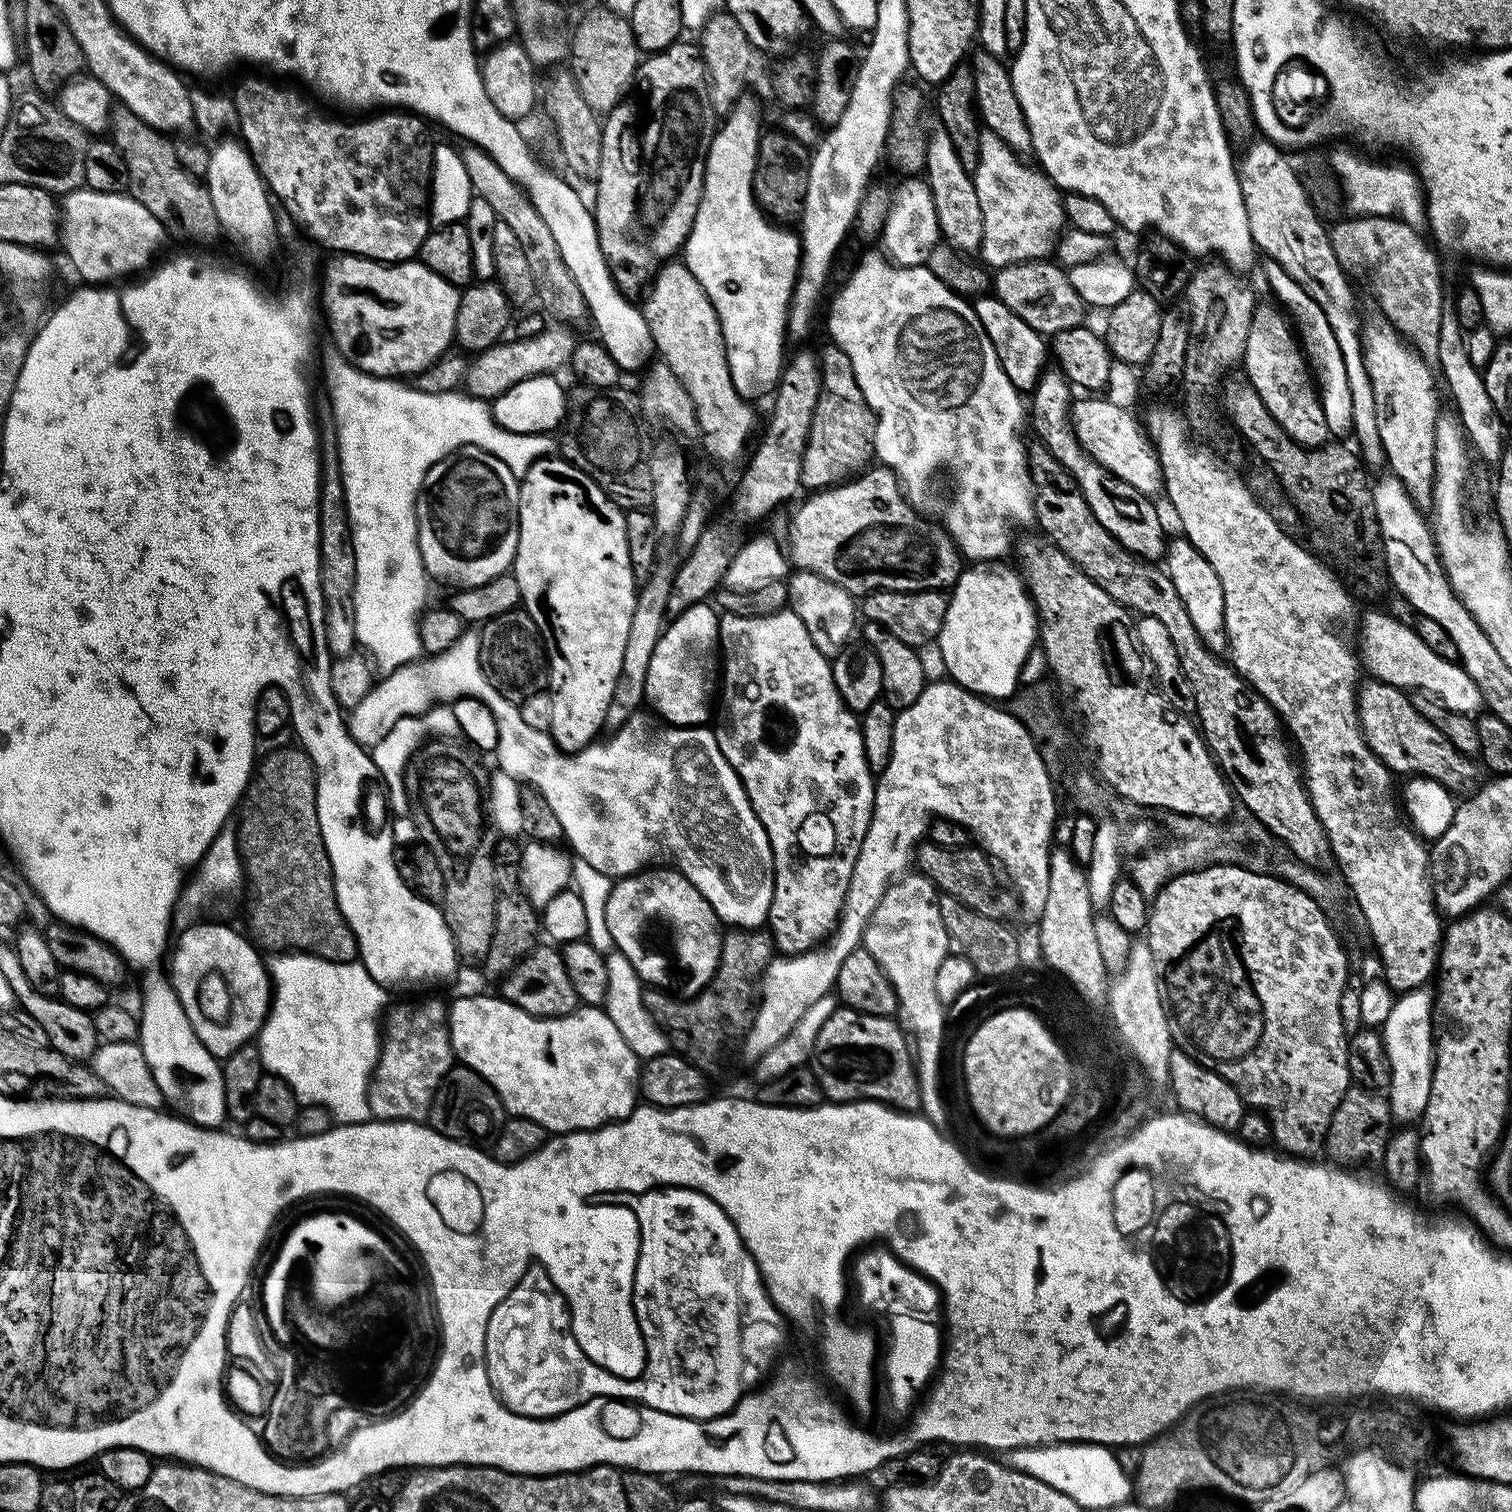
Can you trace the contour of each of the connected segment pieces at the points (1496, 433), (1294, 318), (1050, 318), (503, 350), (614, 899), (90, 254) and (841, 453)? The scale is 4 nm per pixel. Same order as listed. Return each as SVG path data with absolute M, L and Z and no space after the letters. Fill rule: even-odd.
M1452 310L1445 311L1441 318L1441 336L1438 338L1438 368L1442 373L1442 380L1448 383L1448 392L1452 395L1452 400L1456 403L1454 409L1455 415L1464 426L1465 435L1470 441L1471 447L1480 454L1489 466L1499 464L1506 437L1504 437L1504 428L1506 422L1494 410L1494 402L1486 395L1486 386L1481 369L1475 368L1466 354L1464 345L1465 333L1460 332L1460 320L1452 313ZM1444 371L1444 376L1443 372Z
M1275 262L1266 264L1264 276L1268 279L1273 294L1277 296L1275 299L1279 301L1283 311L1290 317L1291 323L1298 333L1302 351L1311 371L1314 373L1314 379L1318 385L1324 413L1326 414L1329 437L1351 437L1353 435L1354 413L1352 407L1350 407L1350 385L1346 382L1346 366L1342 362L1342 350L1338 346L1338 338L1334 338L1334 330L1330 330L1330 322L1326 320L1326 314L1322 312L1322 306L1318 306L1318 302L1314 302L1314 298L1310 298L1308 291L1292 278L1281 264Z
M1025 262L999 269L994 276L994 295L1007 308L1014 310L1022 322L1045 338L1052 338L1058 331L1083 325L1086 320L1084 301L1070 284L1067 271L1056 262Z
M554 324L545 327L536 336L512 338L510 342L502 340L479 353L469 363L465 375L464 386L467 393L475 398L493 400L526 377L554 374L562 366L567 367L576 345L576 337L569 330L569 327Z
M656 868L633 872L611 885L606 899L605 918L615 951L630 958L630 966L645 985L662 988L680 998L696 996L714 978L722 954L725 933L715 910L679 870Z
M85 186L63 197L60 235L62 248L64 244L64 252L68 255L73 270L84 279L81 281L92 286L104 286L109 282L123 281L120 280L123 276L132 278L143 273L157 259L156 251L164 244L166 229L164 223L154 218L154 214L150 214L150 210L146 210L146 206L142 206L142 202L135 200L131 194L96 192L93 188Z
M831 342L825 344L825 348L819 349L818 352L820 397L814 410L808 445L802 458L800 483L805 489L812 488L811 490L834 486L851 477L857 470L863 469L869 463L867 460L873 459L872 443L876 437L876 413L866 402L854 378L854 366L850 366L850 358L844 356L844 351L838 345Z

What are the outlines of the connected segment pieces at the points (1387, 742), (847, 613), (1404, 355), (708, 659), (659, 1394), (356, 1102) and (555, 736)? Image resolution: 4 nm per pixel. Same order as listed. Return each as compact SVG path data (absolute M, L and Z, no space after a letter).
M1368 678L1359 685L1356 704L1360 732L1369 750L1380 758L1391 773L1408 772L1407 774L1429 776L1449 790L1471 789L1477 783L1477 761L1462 754L1462 750L1454 750L1450 738L1446 738L1446 734L1442 734L1438 726L1434 726L1426 718L1422 718L1418 710L1414 710L1412 697L1405 689Z
M796 570L787 577L788 604L791 611L802 618L802 626L810 633L814 646L826 657L834 658L853 639L852 631L857 631L858 604L854 597L842 586L830 582L817 572Z
M1377 319L1363 325L1362 335L1366 370L1370 370L1370 382L1374 386L1378 436L1384 448L1384 460L1392 467L1389 468L1391 475L1404 484L1417 507L1428 510L1433 507L1432 485L1436 483L1434 430L1441 411L1440 396L1436 393L1438 376L1433 365L1395 330L1388 319Z
M708 602L691 604L661 632L658 646L654 646L654 654L650 658L650 670L646 670L644 691L647 707L652 707L649 709L661 721L681 728L709 723L708 711L711 708L713 711L714 693L718 688L719 646L720 616Z
M663 1187L655 1188L653 1192L646 1192L642 1196L602 1194L598 1198L598 1204L614 1206L614 1202L616 1202L616 1206L624 1206L624 1210L628 1210L634 1216L636 1230L642 1236L642 1242L640 1242L640 1246L636 1250L636 1258L634 1258L632 1280L630 1280L630 1298L628 1298L634 1324L638 1326L638 1332L640 1332L640 1342L636 1342L634 1348L630 1350L630 1354L624 1358L624 1362L630 1362L630 1364L638 1366L636 1374L628 1374L626 1382L620 1382L620 1380L614 1380L612 1372L608 1372L606 1382L614 1382L614 1397L633 1400L634 1403L640 1404L639 1406L644 1408L653 1408L659 1412L674 1414L675 1416L685 1416L691 1420L712 1420L715 1416L725 1416L737 1404L742 1395L742 1383L740 1381L741 1304L736 1286L737 1252L739 1251L737 1243L740 1240L740 1235L734 1226L734 1222L730 1222L726 1213L709 1196L704 1196L701 1192L695 1192L689 1188Z
M295 950L285 951L283 954L276 954L270 960L270 975L272 978L272 1006L268 1010L268 1017L264 1020L260 1028L258 1037L258 1047L260 1050L260 1060L264 1064L265 1073L282 1078L292 1087L296 1099L304 1104L317 1104L322 1106L331 1114L333 1121L337 1125L342 1124L366 1124L373 1119L368 1101L368 1081L372 1079L372 1069L376 1067L376 1059L380 1057L380 1041L382 1039L382 1013L389 1003L385 985L374 982L370 974L359 962L350 964L335 964L329 960L322 959L321 956L309 956L307 952L297 952Z
M547 456L531 464L529 470L520 480L519 490L519 544L513 560L512 573L518 582L521 601L525 612L535 622L548 653L548 688L552 697L550 724L547 731L552 740L560 747L561 752L575 754L587 748L597 739L600 728L605 727L606 710L610 706L610 698L614 698L614 686L618 682L618 674L622 674L623 655L626 652L626 641L629 638L630 622L633 621L634 606L638 582L632 570L626 532L625 511L619 503L604 491L592 476L586 475L583 467L571 464L561 456Z

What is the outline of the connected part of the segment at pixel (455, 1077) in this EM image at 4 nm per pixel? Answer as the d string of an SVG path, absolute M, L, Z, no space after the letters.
M454 1066L444 1077L440 1089L430 1102L426 1123L429 1128L451 1140L480 1142L476 1140L487 1141L495 1137L505 1119L504 1104L494 1089L472 1069Z

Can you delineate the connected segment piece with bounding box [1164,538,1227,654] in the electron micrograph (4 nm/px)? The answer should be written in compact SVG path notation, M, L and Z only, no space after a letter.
M1186 538L1179 539L1167 545L1164 556L1166 571L1174 582L1175 589L1178 590L1179 597L1182 598L1190 620L1198 630L1204 645L1214 653L1225 653L1227 651L1224 626L1225 600L1222 598L1222 586L1218 581L1217 572L1202 558L1201 552L1193 544Z

